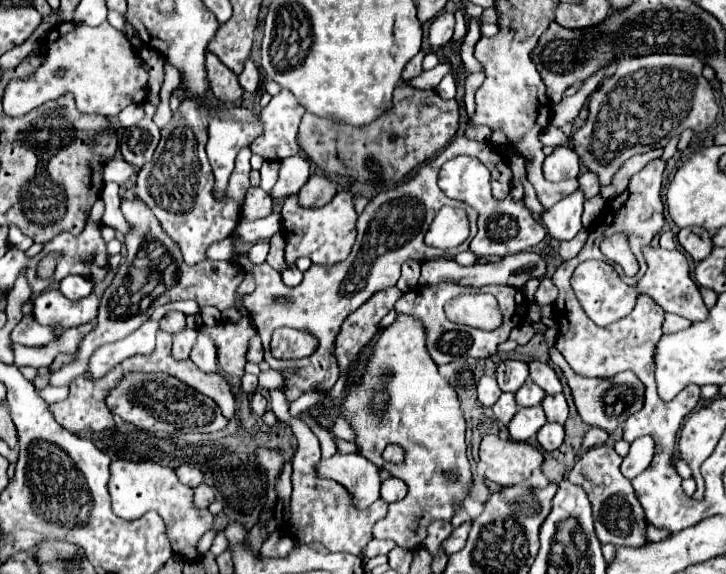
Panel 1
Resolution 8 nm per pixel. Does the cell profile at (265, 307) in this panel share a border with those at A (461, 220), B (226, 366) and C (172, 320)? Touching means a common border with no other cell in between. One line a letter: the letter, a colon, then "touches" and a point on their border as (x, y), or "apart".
A: touches (433, 219)
B: touches (252, 323)
C: apart

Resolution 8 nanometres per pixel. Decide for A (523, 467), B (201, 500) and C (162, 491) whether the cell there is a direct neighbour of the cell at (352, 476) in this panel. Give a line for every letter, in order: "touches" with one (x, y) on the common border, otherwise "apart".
A: apart
B: apart
C: apart

